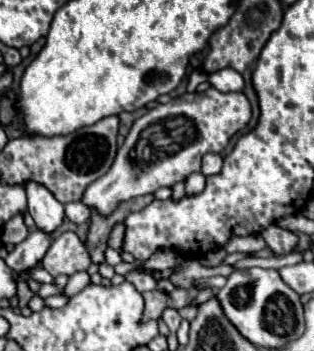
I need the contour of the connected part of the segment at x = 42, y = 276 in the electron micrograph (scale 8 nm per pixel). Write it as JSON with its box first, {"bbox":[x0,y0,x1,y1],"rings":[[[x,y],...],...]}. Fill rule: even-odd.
{"bbox":[19,269,53,283],"rings":[[[31,269],[31,271],[27,271],[27,273],[19,273],[19,279],[29,279],[29,277],[33,277],[33,279],[37,279],[39,283],[53,283],[53,277],[45,271],[45,269]]]}

